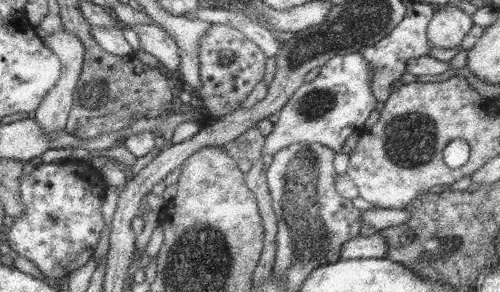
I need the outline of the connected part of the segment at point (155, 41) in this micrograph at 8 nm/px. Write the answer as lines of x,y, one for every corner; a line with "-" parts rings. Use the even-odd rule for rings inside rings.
132,23
127,27
132,28
138,34
140,38
140,49
145,50
148,54
152,54
160,62
163,69
166,69
166,73
169,75
179,75
180,55
178,44
176,44
176,41
162,27
154,23

